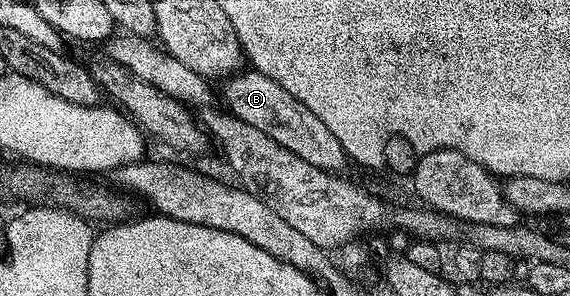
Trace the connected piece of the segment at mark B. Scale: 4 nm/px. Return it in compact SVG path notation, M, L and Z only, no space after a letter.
M253 69L233 74L224 84L225 108L236 118L265 132L279 146L286 147L311 166L335 173L343 170L341 168L347 163L348 156L339 143L336 132L327 130L326 123L314 115L304 103L299 103L281 84Z

